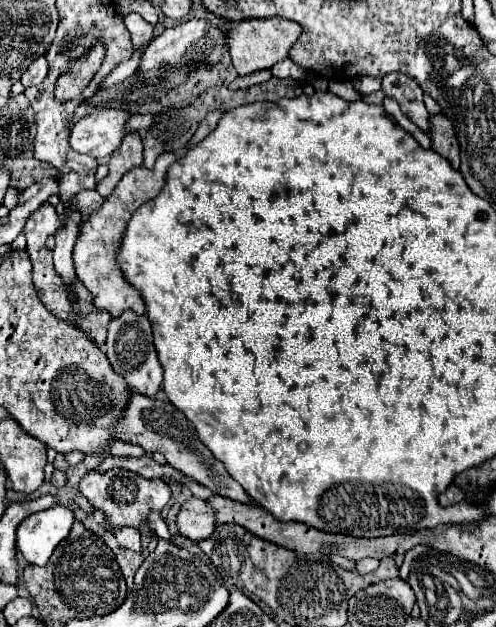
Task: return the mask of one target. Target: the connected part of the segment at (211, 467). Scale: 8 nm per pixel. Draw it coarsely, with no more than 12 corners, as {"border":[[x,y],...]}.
{"border":[[134,393],[116,437],[240,503],[252,499],[168,401]]}

